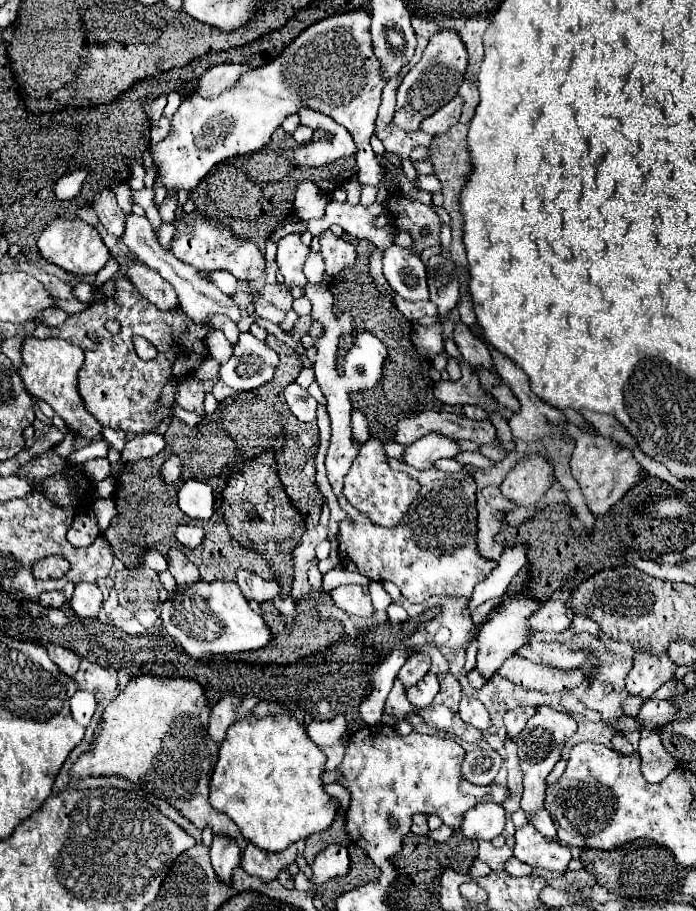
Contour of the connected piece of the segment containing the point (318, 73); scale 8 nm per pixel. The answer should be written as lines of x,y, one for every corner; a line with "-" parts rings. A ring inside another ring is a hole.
363,9
335,13
331,17
325,17
317,23
313,23
311,27
307,27
291,45
285,47
285,51
275,61
245,73
237,81
235,87
223,91
219,97
203,99
201,95
195,93
195,95
183,99
181,107
173,115
171,135
165,137
161,143
151,145
151,149
149,149
149,153
157,165
155,183
161,183
169,197
175,197
181,189
191,193
199,185
199,181
211,171
213,165
217,165
225,159
237,157
237,155
251,155
251,153
259,151
263,145
269,143
273,131
289,115
297,113
299,107
309,107
309,109
329,115
331,119
335,119
339,125
343,125
353,135
353,141
357,147
355,159
357,159
357,167
359,167
357,179
361,183
377,185
383,179
385,169
377,163
375,153
369,145
369,139
373,137
373,131
375,131
375,119
377,119
377,109
381,105
381,91
385,87
385,81
383,81
381,63
373,53
369,25
371,25
371,15

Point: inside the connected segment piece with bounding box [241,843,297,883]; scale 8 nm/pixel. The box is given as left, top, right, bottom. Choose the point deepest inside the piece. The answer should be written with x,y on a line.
265,866

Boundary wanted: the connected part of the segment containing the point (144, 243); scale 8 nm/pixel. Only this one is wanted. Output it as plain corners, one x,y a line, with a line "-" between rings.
129,213
125,219
125,233
123,233
123,243
127,245
127,249
145,265
149,265
151,269
155,269
165,281
169,281
177,295
179,295
179,305
183,309
183,313
187,313
193,321
207,321
215,315
227,315
229,319
233,319
235,323
241,319
237,305
233,303
231,297
227,297
225,293
221,293
213,283
207,283
195,269
191,269
191,265
183,265
179,259
173,257
171,251
163,249
159,245
159,239
151,227
151,223
147,221
147,217
139,217
135,213

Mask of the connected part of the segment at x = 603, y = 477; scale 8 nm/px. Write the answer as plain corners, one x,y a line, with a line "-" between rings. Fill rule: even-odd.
565,425
567,434
577,441
571,455
571,475
581,485
587,507
593,515
605,515
627,491
639,481
641,465
633,459
629,449
623,449
619,443
605,439
601,435
583,433
576,425

